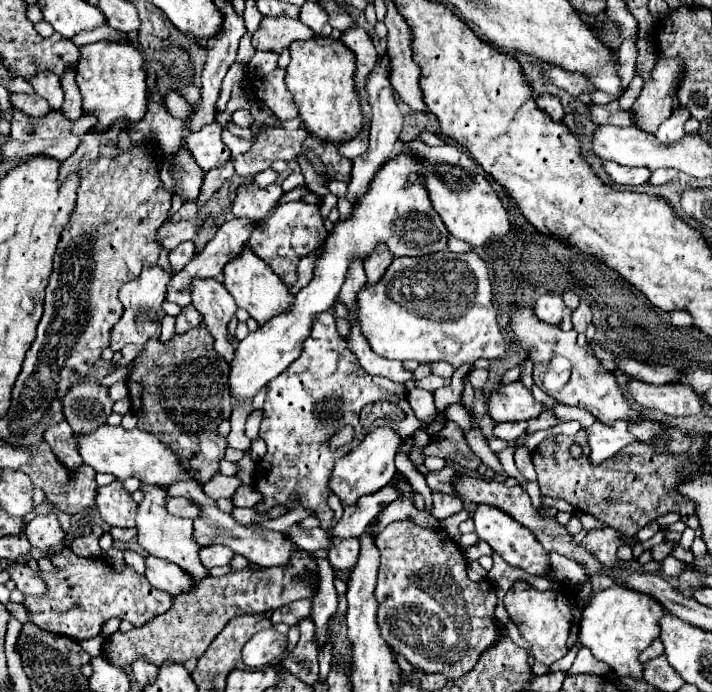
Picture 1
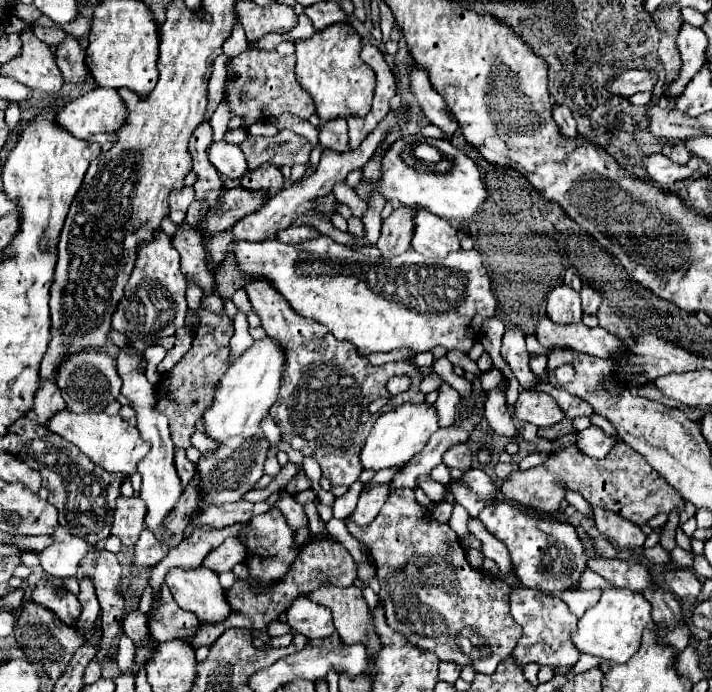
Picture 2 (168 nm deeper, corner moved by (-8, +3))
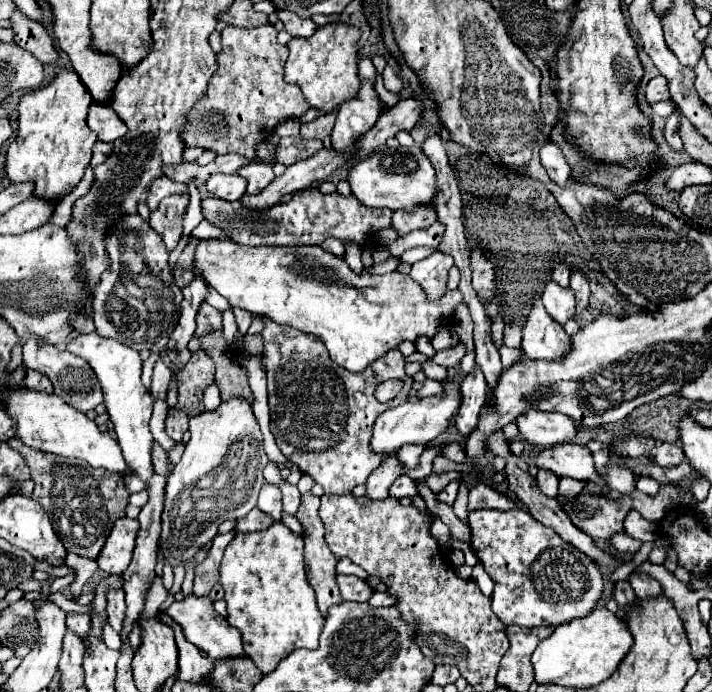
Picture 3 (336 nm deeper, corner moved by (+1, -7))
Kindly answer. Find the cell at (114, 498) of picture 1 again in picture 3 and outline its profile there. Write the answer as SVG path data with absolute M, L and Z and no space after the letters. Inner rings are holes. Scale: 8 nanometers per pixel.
M121 517L115 521L111 535L107 537L105 547L97 555L97 565L103 573L107 575L119 575L123 573L133 557L133 547L135 547L135 537L139 531L139 521Z

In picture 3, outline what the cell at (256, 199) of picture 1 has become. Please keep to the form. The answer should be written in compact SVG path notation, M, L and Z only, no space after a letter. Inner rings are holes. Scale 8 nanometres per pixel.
M251 163L247 167L241 167L237 171L237 175L247 179L247 183L249 183L247 193L251 193L251 195L257 195L259 191L263 191L275 179L273 165L269 165L269 163Z

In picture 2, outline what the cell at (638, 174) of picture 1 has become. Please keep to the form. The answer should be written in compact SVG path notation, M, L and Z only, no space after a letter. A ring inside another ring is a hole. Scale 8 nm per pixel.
M646 155L644 161L642 161L642 167L644 171L648 173L650 181L656 183L656 185L672 185L680 179L688 179L692 175L692 169L688 165L676 165L672 163L666 155Z

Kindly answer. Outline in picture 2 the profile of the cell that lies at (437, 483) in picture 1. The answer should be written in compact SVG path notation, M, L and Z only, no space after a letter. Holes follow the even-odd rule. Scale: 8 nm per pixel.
M482 469L462 473L458 481L450 483L450 489L456 503L462 505L470 517L478 517L480 509L490 505L498 495L498 487Z

